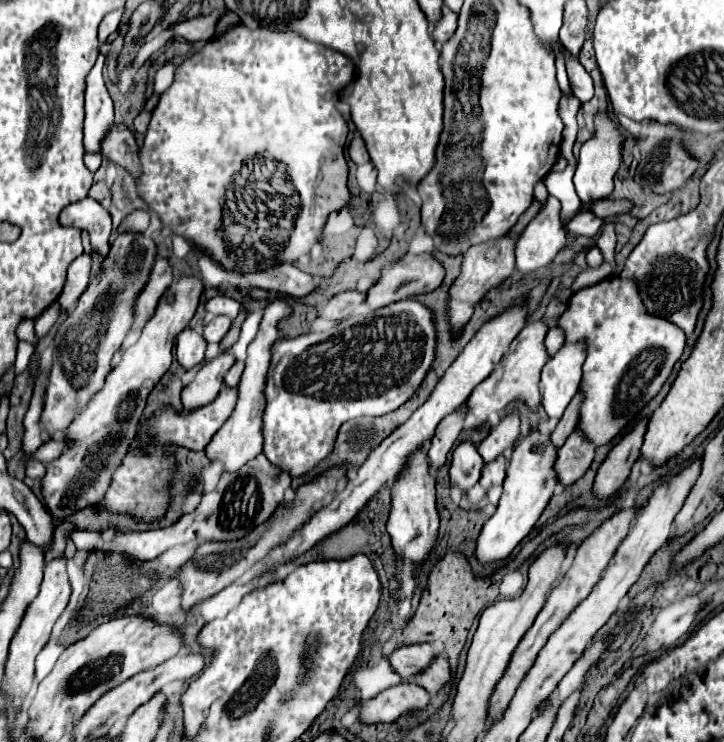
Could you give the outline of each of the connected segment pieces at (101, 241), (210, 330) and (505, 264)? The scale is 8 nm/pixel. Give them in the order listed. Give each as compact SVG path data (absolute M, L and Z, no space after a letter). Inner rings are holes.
M86 197L78 203L72 203L60 213L60 225L86 229L90 233L92 249L106 257L108 254L108 237L110 237L110 213L92 197Z
M220 315L204 327L204 339L208 341L208 345L218 347L230 327L232 327L232 319L228 319L226 315Z
M532 203L532 207L520 217L518 225L514 225L514 229L506 235L506 237L500 237L500 239L494 239L494 241L488 241L488 243L482 243L482 245L476 245L472 247L466 255L464 255L464 263L462 263L462 273L460 277L456 279L454 287L450 289L450 321L452 321L452 327L454 329L462 329L462 325L466 325L466 321L470 319L472 315L472 307L476 301L480 301L480 297L484 297L484 293L490 289L490 287L496 287L502 279L506 279L512 271L514 271L514 243L516 239L512 237L512 233L522 233L524 227L530 223L530 219L542 209L540 203ZM490 249L496 249L498 255L494 259L488 257L488 251Z

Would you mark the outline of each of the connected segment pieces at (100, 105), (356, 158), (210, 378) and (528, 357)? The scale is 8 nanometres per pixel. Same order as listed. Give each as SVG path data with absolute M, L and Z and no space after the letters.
M98 55L92 71L86 77L86 121L84 121L84 151L102 155L102 141L114 125L112 99L102 79L104 55Z
M358 133L354 135L348 153L350 153L350 159L352 159L356 165L362 165L362 163L368 163L368 161L370 161L368 151L366 151L366 145L364 145L364 139L362 139Z
M230 349L220 353L214 359L204 361L200 365L196 377L192 379L192 383L188 387L184 387L184 391L182 391L184 409L196 409L196 407L210 403L218 395L218 391L224 383L224 373L232 367L234 361L236 359Z
M542 321L526 323L524 329L518 333L518 337L512 341L508 353L502 357L498 367L492 371L488 379L484 379L468 397L464 407L468 409L468 415L474 415L474 425L472 427L482 427L488 423L490 415L494 411L504 411L514 403L524 403L530 413L538 411L540 407L540 371L550 359L544 349L544 335L548 327Z

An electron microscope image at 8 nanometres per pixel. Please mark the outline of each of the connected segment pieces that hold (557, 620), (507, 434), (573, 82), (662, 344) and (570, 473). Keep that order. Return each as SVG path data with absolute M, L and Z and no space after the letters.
M624 509L616 515L612 515L610 519L606 519L576 551L574 555L574 561L570 565L570 569L566 571L566 575L562 577L562 581L554 587L554 591L550 593L550 597L546 599L546 605L542 607L542 611L538 613L534 625L526 631L526 635L522 637L522 641L518 643L516 651L512 653L512 659L510 659L510 665L506 667L506 673L502 675L502 679L498 681L492 697L490 697L490 705L488 705L488 717L490 717L490 725L494 725L494 721L498 721L500 717L504 717L504 711L508 709L522 677L528 673L528 669L532 667L532 663L536 661L536 655L540 653L540 649L544 647L544 643L548 641L548 637L566 621L566 617L578 607L580 601L584 601L588 597L588 593L594 589L594 585L600 581L602 577L602 571L606 569L606 565L610 563L612 555L616 553L620 541L626 537L628 529L630 529L630 521L634 519L636 511L634 509Z
M510 415L502 419L496 427L492 427L490 435L480 443L478 453L482 455L484 463L490 463L496 457L504 455L510 447L514 447L518 439L520 439L520 419L518 415Z
M564 53L566 57L566 69L568 69L568 79L570 79L570 87L574 91L574 95L586 103L594 97L594 85L592 85L592 77L590 73L578 63L578 59L570 57L568 53Z
M608 277L596 285L576 291L568 299L568 309L560 315L558 327L564 331L566 343L586 341L586 359L582 367L584 377L580 383L584 399L580 403L578 429L584 431L584 437L588 437L588 441L592 441L596 447L610 443L626 427L638 421L642 409L660 393L686 349L686 335L670 321L648 315L634 281L622 281L620 277Z
M574 429L564 447L558 451L556 475L560 485L570 487L572 483L576 483L586 473L592 459L594 459L594 447L582 439L582 433L578 429Z

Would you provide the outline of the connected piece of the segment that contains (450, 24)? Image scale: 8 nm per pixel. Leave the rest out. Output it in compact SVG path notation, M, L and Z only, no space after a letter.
M444 7L444 17L434 27L434 39L442 41L442 43L448 41L452 37L452 33L456 31L456 25L458 25L458 15L454 11L450 11L448 7Z

